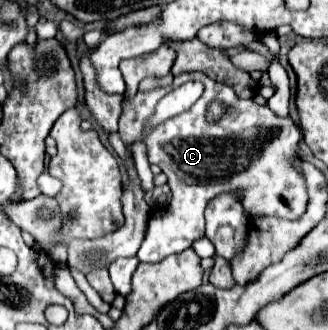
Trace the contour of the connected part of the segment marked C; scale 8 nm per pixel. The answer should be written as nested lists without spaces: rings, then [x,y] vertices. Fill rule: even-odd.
[[[182,73],[174,77],[172,85],[156,89],[174,89],[186,81],[202,81],[202,97],[186,113],[168,119],[146,137],[148,161],[162,169],[172,191],[170,205],[150,214],[148,229],[138,251],[138,259],[148,263],[180,253],[202,237],[204,209],[222,193],[238,193],[248,219],[254,219],[256,215],[300,219],[308,203],[304,175],[296,171],[296,159],[302,157],[302,129],[289,116],[280,117],[254,99],[238,97],[232,87],[214,81],[204,73]],[[214,101],[222,103],[226,113],[210,123],[206,111]]]

